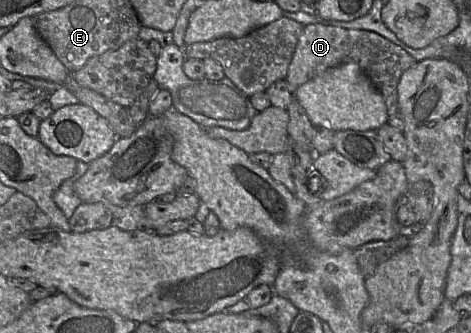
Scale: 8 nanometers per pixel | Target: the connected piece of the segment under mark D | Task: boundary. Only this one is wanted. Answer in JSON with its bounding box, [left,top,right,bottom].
[285,23,417,116]

